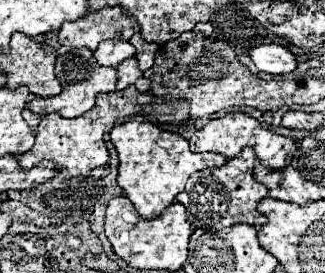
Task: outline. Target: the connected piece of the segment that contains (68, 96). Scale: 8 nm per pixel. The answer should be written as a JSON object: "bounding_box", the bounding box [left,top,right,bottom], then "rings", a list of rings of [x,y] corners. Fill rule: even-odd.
{"bounding_box":[28,49,116,117],"rings":[[[72,49],[66,55],[60,55],[56,61],[56,77],[62,83],[62,93],[56,97],[46,99],[32,99],[28,103],[28,109],[38,115],[46,113],[58,113],[60,117],[80,117],[82,113],[90,111],[94,107],[94,99],[98,93],[108,93],[116,89],[116,69],[102,67],[96,63],[90,49]]]}

